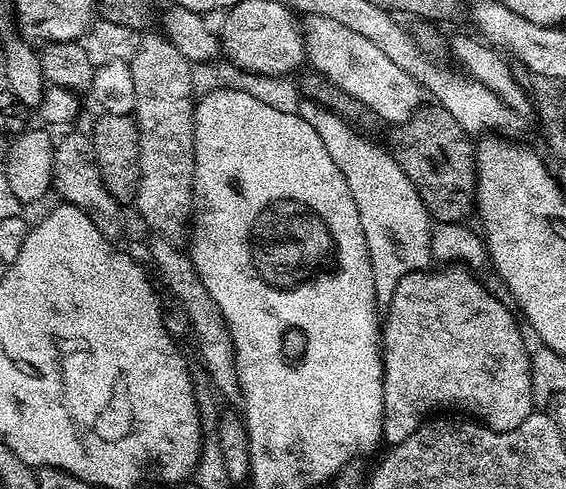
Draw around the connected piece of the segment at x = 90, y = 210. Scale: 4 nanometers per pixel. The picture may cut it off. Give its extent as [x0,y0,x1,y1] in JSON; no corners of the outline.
[53,133,125,240]

